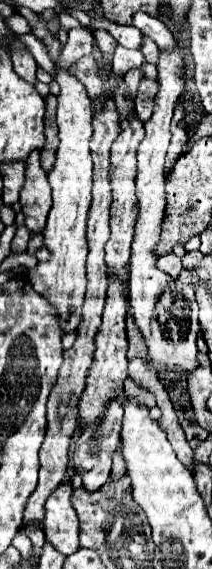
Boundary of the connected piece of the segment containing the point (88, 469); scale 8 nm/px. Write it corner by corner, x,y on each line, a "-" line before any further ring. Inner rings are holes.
110,401
106,423
102,427
88,427
76,439
74,449
74,471
82,477
82,487
86,491
100,489
110,479
112,455
118,449
122,407
118,401

